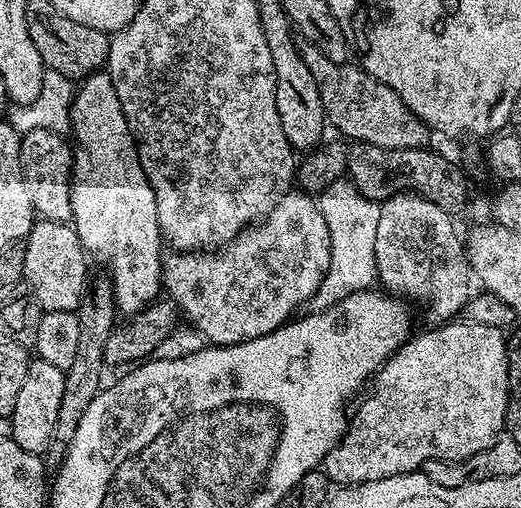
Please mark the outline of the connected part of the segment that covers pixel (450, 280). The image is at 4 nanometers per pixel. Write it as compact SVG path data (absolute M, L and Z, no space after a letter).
M405 191L389 193L381 201L380 223L376 226L377 279L380 284L382 280L383 289L399 297L427 300L435 321L453 321L472 295L470 262L459 247L460 240L454 237L451 213L421 192Z

